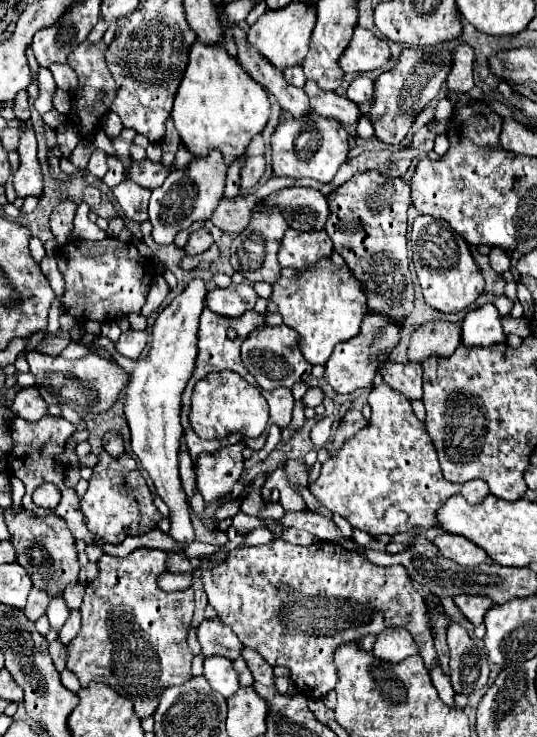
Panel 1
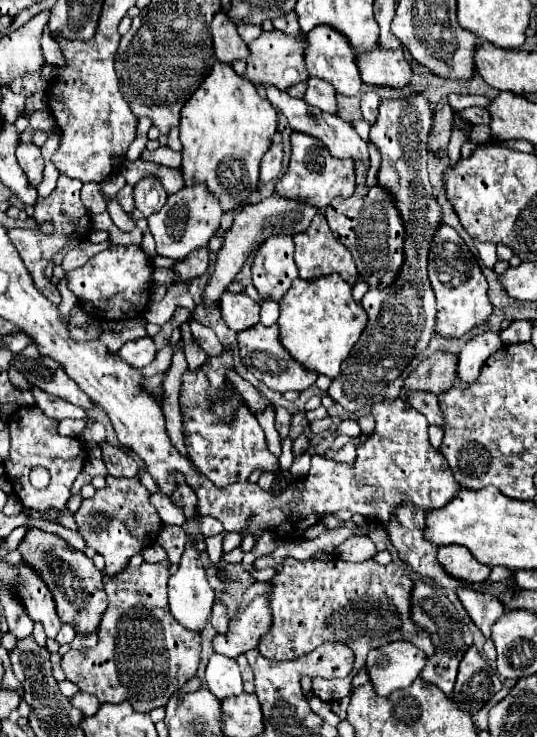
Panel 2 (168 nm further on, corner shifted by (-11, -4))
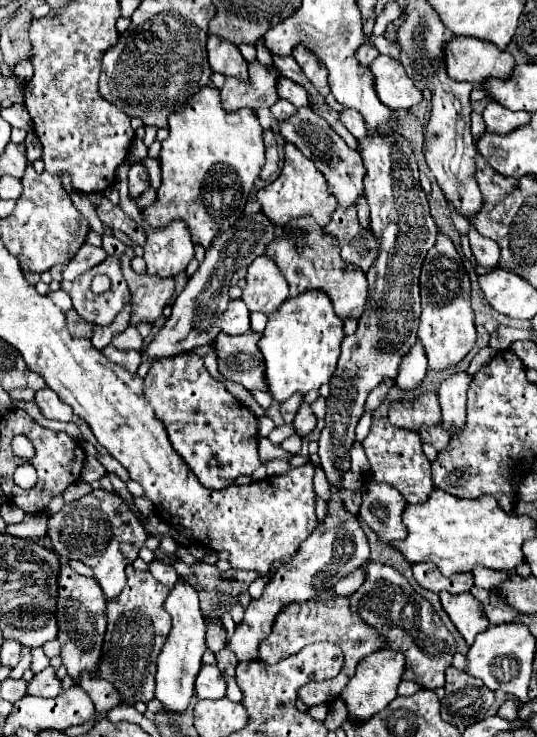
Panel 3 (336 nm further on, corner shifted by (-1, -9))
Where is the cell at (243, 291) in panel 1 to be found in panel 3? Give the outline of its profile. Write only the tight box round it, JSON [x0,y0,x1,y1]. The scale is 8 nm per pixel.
[222,299,250,335]

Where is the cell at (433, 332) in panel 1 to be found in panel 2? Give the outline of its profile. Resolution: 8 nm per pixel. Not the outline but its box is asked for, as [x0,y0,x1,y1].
[400,350,458,400]

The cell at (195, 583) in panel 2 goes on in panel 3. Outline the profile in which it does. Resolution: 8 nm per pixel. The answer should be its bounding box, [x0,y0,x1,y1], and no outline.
[154,581,206,715]

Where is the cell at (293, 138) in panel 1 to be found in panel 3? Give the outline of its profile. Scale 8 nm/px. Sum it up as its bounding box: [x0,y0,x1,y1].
[256,143,338,227]

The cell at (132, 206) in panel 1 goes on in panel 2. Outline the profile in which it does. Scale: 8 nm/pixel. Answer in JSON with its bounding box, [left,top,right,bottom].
[134,178,168,218]

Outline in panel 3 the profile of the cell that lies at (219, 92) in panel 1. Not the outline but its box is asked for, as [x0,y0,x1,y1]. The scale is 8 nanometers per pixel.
[142,87,264,249]

